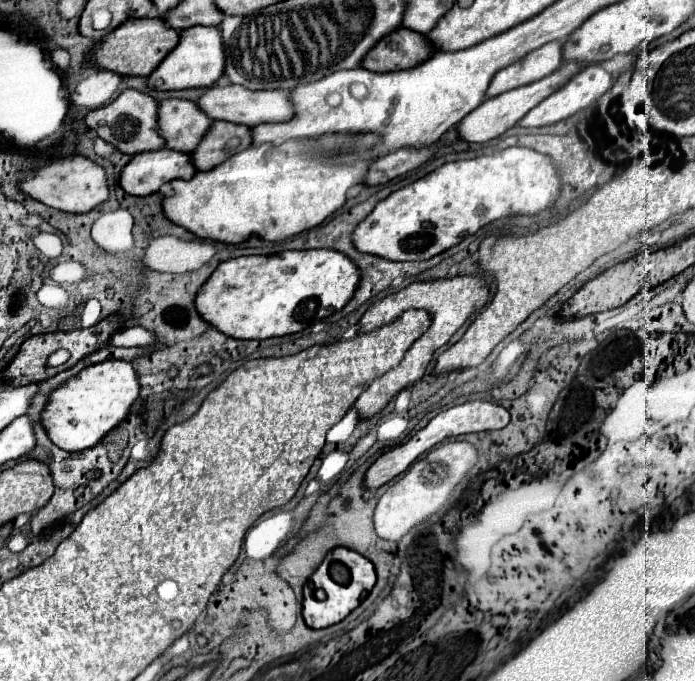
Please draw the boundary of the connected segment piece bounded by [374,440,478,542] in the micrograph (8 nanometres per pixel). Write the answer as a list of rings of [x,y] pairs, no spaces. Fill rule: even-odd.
[[[446,442],[436,446],[426,456],[416,460],[398,482],[394,482],[378,500],[374,510],[376,534],[382,540],[402,540],[416,524],[434,516],[450,498],[454,488],[464,480],[464,476],[476,466],[478,450],[470,442]]]

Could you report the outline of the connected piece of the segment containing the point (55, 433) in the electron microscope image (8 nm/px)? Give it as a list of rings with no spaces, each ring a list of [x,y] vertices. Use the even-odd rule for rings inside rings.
[[[106,360],[84,368],[78,376],[54,390],[42,414],[42,424],[58,448],[66,452],[84,452],[86,448],[94,448],[106,432],[126,420],[126,414],[130,414],[130,406],[136,402],[138,394],[140,384],[136,368],[124,360]]]

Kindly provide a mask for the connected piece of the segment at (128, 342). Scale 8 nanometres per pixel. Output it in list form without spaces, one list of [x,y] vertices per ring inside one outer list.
[[[132,326],[126,330],[116,332],[110,338],[112,346],[152,346],[154,344],[154,332],[142,326]]]

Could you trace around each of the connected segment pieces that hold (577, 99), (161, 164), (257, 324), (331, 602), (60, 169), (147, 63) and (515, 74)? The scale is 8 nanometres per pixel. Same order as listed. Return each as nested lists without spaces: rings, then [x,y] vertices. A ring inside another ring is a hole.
[[[598,64],[586,66],[584,72],[578,72],[566,86],[562,86],[562,90],[550,94],[546,100],[542,100],[536,108],[532,108],[518,124],[520,126],[550,126],[550,124],[558,124],[578,112],[582,112],[584,108],[592,106],[598,98],[602,98],[610,88],[614,86],[614,78],[610,72],[606,72],[604,68],[600,68]]]
[[[156,150],[136,154],[120,174],[120,186],[132,196],[148,196],[160,190],[162,184],[176,178],[192,180],[196,174],[192,156],[178,150]]]
[[[330,248],[318,250],[284,250],[282,254],[274,256],[240,256],[222,262],[210,280],[200,288],[196,296],[196,308],[212,326],[226,336],[232,338],[272,338],[272,336],[286,336],[294,332],[302,332],[312,322],[332,316],[334,312],[342,310],[358,290],[358,268],[348,256],[342,252],[334,252]]]
[[[334,548],[326,554],[324,562],[318,566],[318,570],[310,576],[310,580],[306,582],[304,586],[304,610],[302,610],[302,616],[304,616],[304,622],[310,626],[310,628],[328,628],[332,624],[338,624],[340,620],[344,620],[354,608],[360,606],[360,602],[370,594],[370,590],[374,588],[376,584],[376,570],[374,570],[374,564],[364,558],[362,554],[350,550],[350,548]],[[332,562],[340,562],[348,568],[350,572],[350,580],[346,584],[338,584],[332,576],[330,576],[330,566]],[[316,588],[322,588],[326,592],[326,598],[324,600],[318,600],[314,596],[314,590]]]
[[[84,156],[56,160],[52,164],[42,166],[34,174],[24,174],[20,188],[28,196],[40,200],[42,204],[46,204],[50,208],[56,208],[62,212],[74,212],[74,214],[84,214],[84,212],[94,210],[110,194],[106,170],[102,166],[98,166],[96,162],[84,158]]]
[[[134,18],[104,36],[100,46],[90,54],[90,60],[96,62],[96,66],[122,76],[148,76],[178,46],[178,40],[180,32],[170,28],[164,18]]]
[[[554,40],[554,42],[540,46],[538,50],[530,52],[530,54],[526,54],[518,62],[506,66],[492,78],[492,82],[488,86],[488,98],[498,96],[506,90],[514,90],[518,86],[532,84],[532,82],[556,72],[564,62],[562,52],[564,52],[564,42]]]

